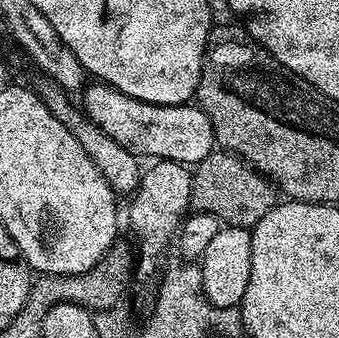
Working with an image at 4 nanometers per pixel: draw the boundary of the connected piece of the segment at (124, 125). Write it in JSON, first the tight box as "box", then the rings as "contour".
{"box":[81,80,216,164],"contour":[[[98,80],[84,85],[81,97],[81,108],[86,117],[133,155],[148,154],[151,160],[198,164],[216,149],[213,124],[198,105],[162,106],[142,102]]]}

